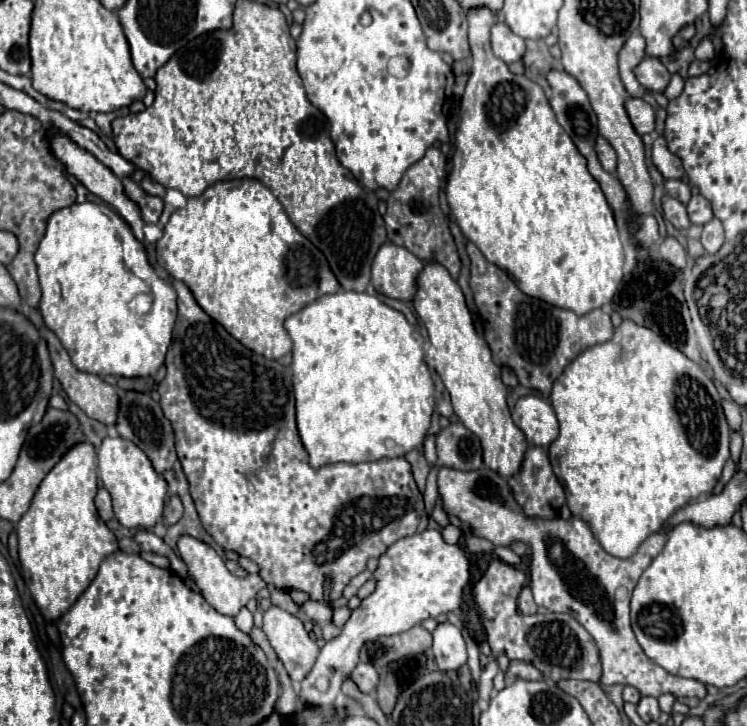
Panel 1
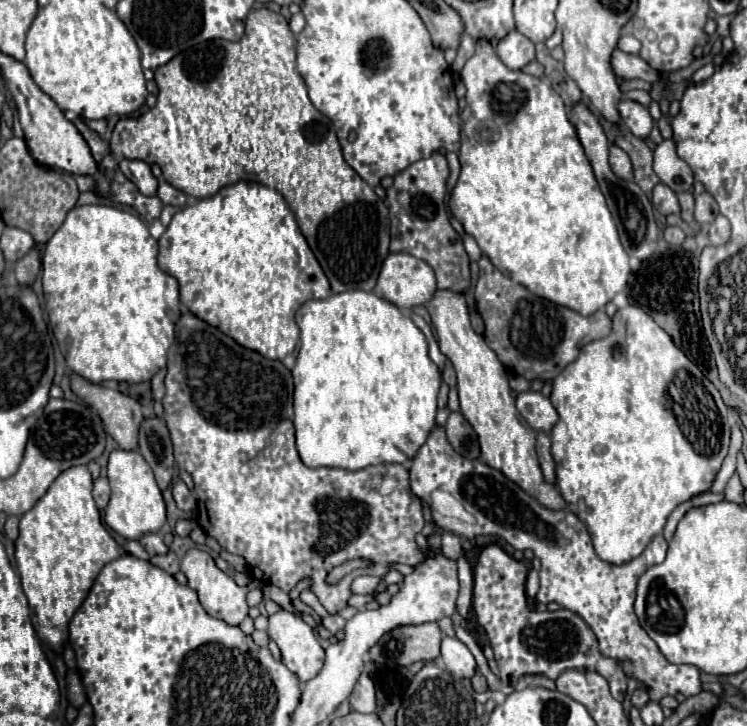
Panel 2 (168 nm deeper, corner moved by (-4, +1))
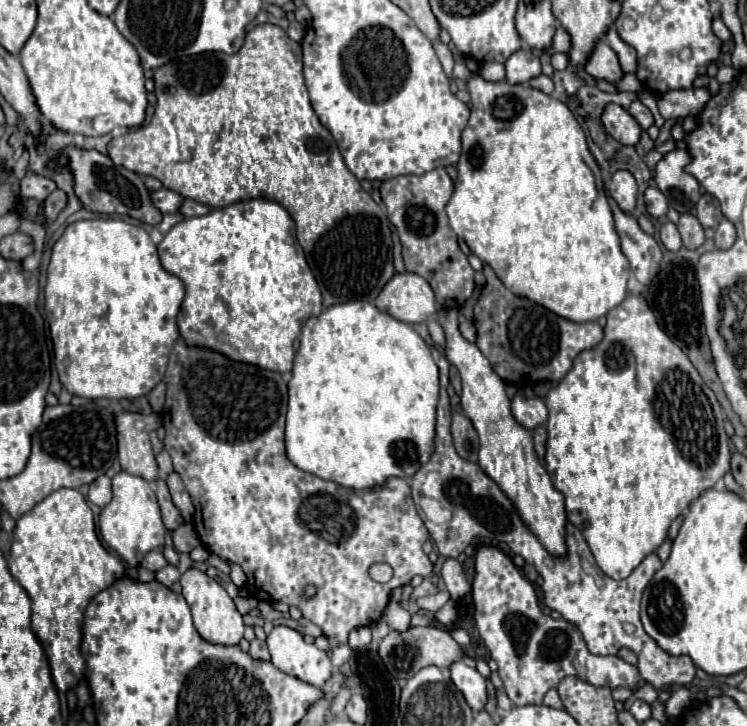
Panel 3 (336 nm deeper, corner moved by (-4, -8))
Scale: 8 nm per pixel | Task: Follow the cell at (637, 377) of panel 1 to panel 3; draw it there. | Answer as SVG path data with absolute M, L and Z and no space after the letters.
M630 295L618 307L614 307L606 315L606 319L608 319L608 323L604 327L604 339L594 349L582 351L574 359L574 367L568 371L568 375L544 399L544 403L546 403L548 411L550 411L548 425L546 425L546 429L548 429L546 469L550 473L550 479L552 479L554 487L566 499L568 521L582 531L582 535L588 541L590 551L592 551L598 567L612 579L626 579L642 563L642 559L646 555L654 553L662 545L662 541L668 535L670 523L682 511L686 511L688 505L694 499L698 499L698 495L702 495L702 491L712 489L714 483L730 471L730 451L728 451L728 435L724 431L724 413L720 409L720 403L716 401L716 395L712 393L710 387L704 385L702 377L692 367L692 363L684 355L684 351L658 327L656 317L650 311L650 307L646 305L646 301L642 297Z

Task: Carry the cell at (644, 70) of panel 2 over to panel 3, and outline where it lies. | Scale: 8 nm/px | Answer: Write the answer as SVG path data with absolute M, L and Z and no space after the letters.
M600 39L588 65L586 73L590 73L596 79L604 79L610 83L618 83L624 77L624 71L618 63L618 55L612 51L612 47L606 43L606 39Z

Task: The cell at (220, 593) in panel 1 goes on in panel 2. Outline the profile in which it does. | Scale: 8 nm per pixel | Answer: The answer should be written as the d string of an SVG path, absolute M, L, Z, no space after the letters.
M198 548L188 550L186 556L182 558L182 572L188 578L188 586L198 594L202 608L210 616L224 620L230 626L238 626L246 618L246 614L248 614L248 604L246 604L248 586L244 586L244 588L238 586L228 574L224 574L220 568L216 568L212 556L208 556L204 550L198 550Z

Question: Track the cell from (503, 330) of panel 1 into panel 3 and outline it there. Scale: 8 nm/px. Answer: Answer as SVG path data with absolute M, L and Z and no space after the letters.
M484 265L484 275L486 285L474 307L474 323L478 329L476 345L506 383L534 385L538 381L560 381L580 351L596 347L602 341L604 331L596 321L574 323L526 297L514 295L488 265Z

